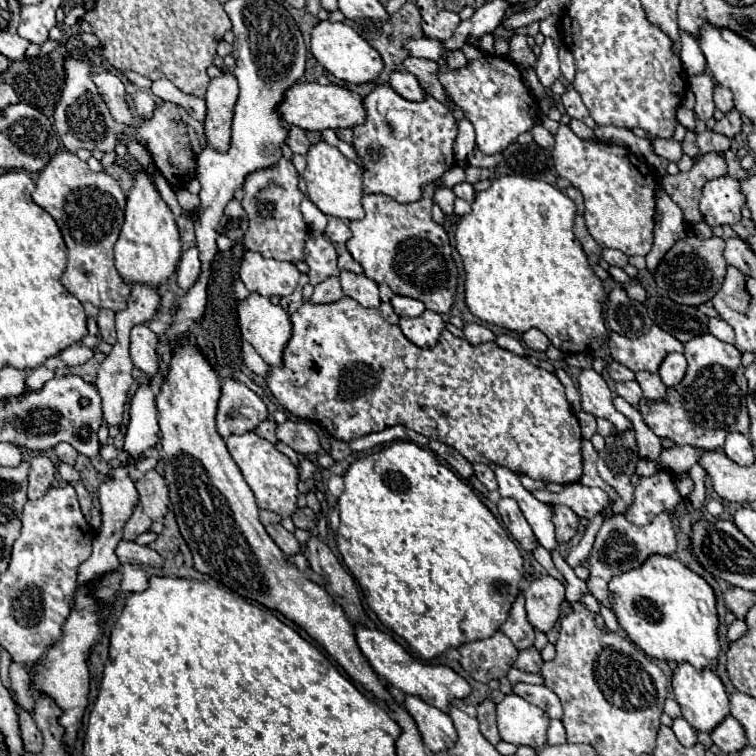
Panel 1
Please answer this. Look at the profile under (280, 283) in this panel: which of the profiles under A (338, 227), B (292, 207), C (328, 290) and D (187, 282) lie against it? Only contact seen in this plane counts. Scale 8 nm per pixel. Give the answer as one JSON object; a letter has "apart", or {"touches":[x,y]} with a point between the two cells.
{"A":"apart","B":{"touches":[269,258]},"C":"apart","D":"apart"}

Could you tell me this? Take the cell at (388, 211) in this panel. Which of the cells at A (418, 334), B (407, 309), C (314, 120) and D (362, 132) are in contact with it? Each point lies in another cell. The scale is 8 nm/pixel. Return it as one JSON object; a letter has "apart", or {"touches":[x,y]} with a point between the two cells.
{"A":{"touches":[436,312]},"B":{"touches":[412,298]},"C":"apart","D":{"touches":[421,190]}}

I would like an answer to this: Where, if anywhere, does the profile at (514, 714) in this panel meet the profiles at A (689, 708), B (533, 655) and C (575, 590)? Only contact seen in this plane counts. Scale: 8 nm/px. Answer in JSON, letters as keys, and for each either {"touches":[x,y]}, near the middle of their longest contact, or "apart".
{"A":"apart","B":"apart","C":"apart"}

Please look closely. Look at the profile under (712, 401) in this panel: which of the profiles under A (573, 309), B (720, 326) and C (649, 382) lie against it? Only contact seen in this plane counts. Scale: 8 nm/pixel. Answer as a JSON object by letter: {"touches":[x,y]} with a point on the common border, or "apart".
{"A":"apart","B":{"touches":[720,339]},"C":{"touches":[654,401]}}

